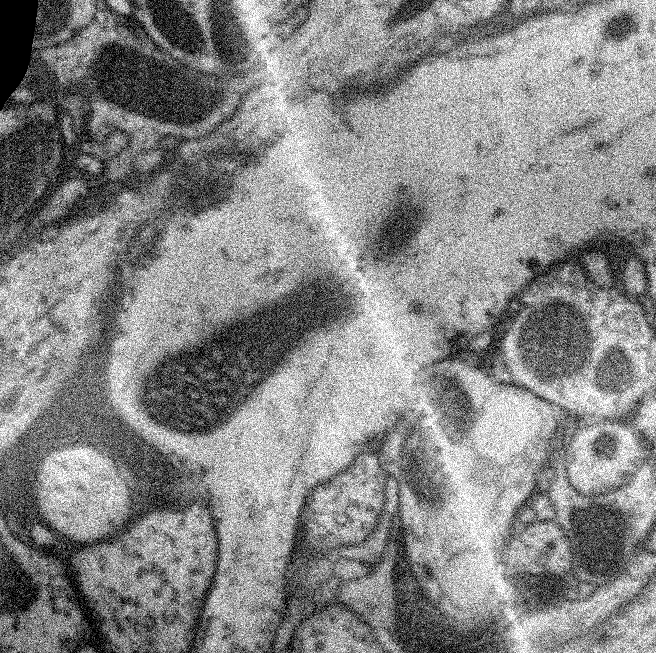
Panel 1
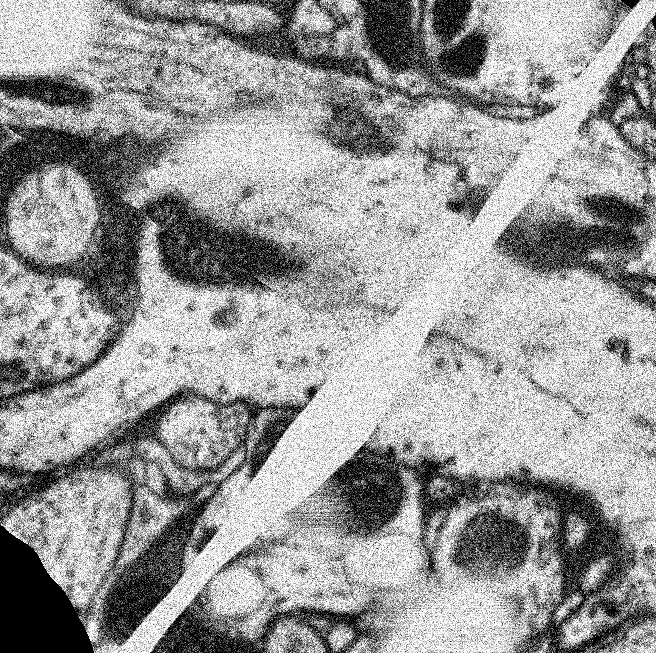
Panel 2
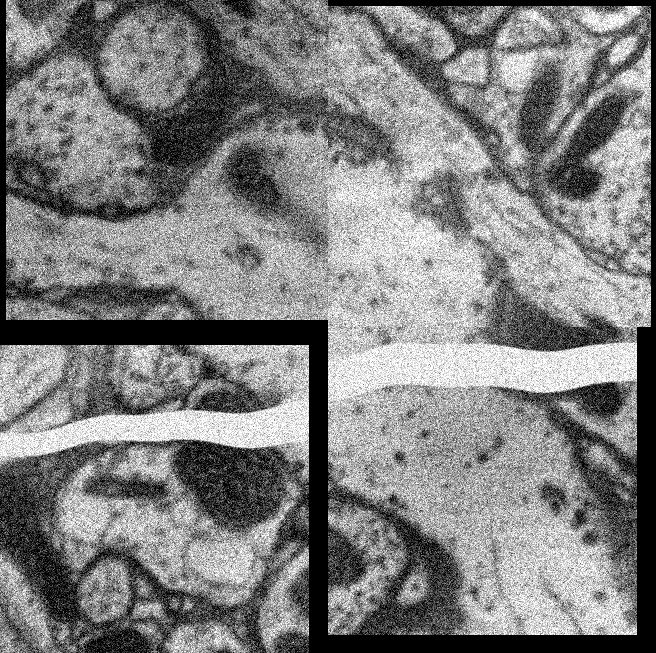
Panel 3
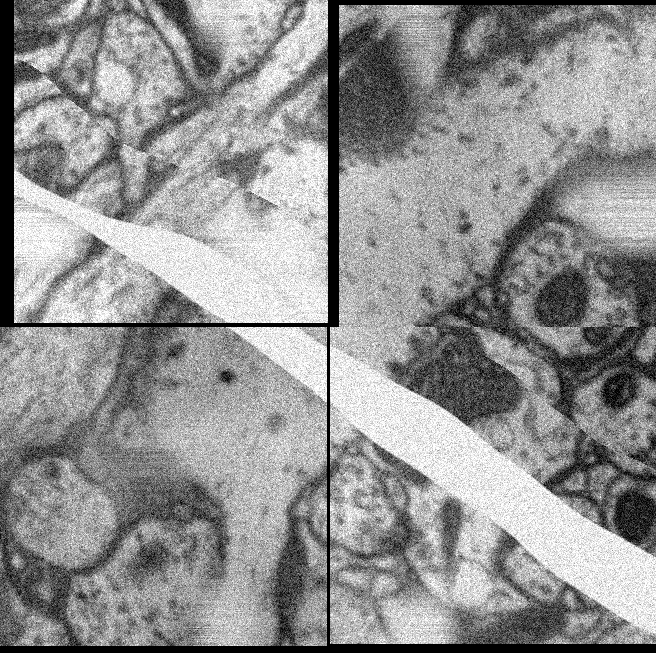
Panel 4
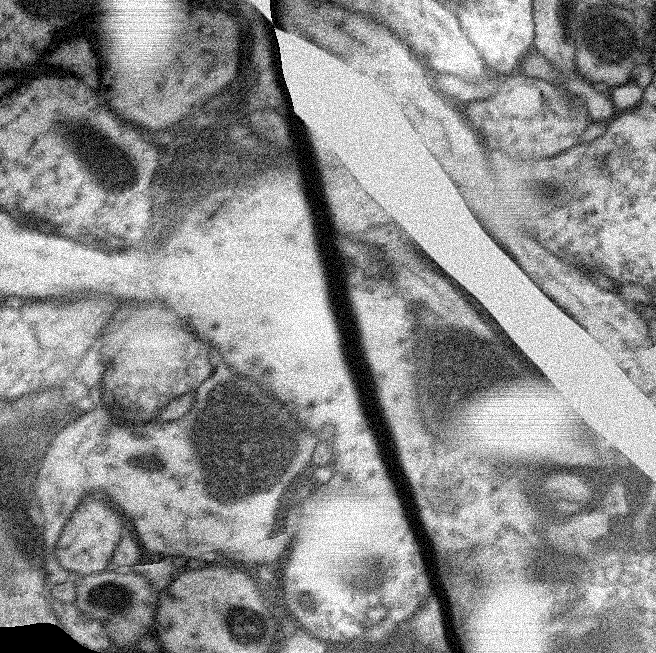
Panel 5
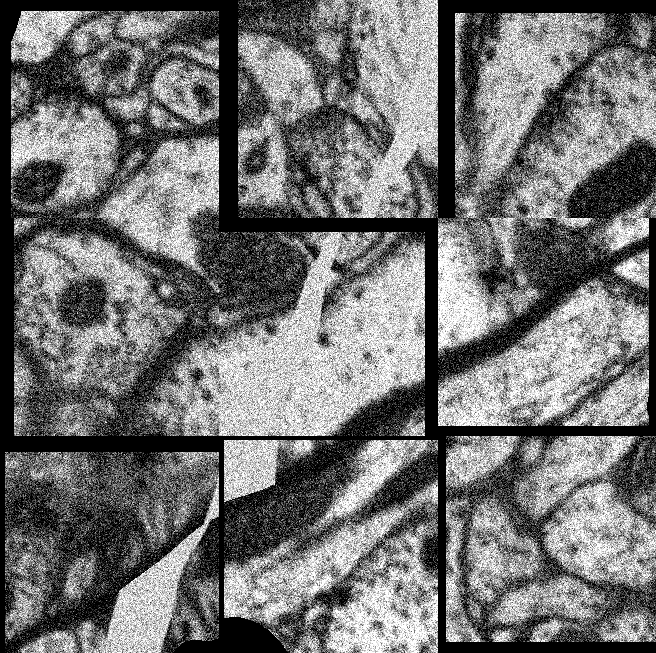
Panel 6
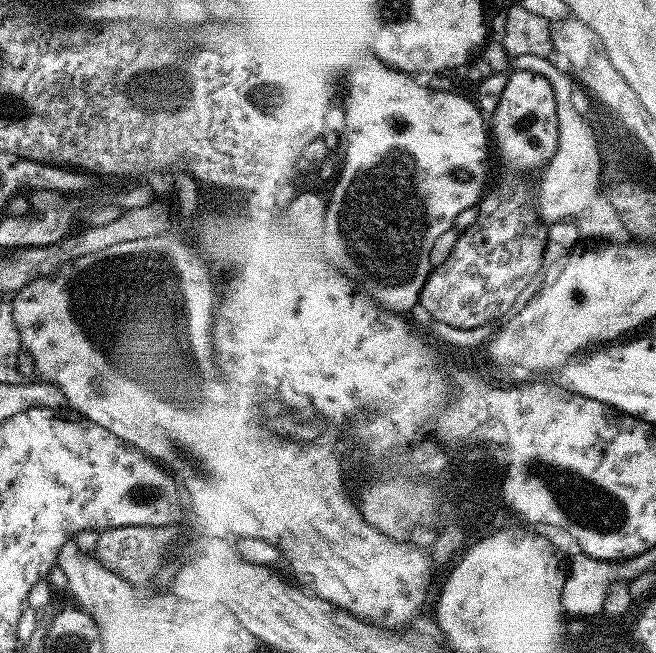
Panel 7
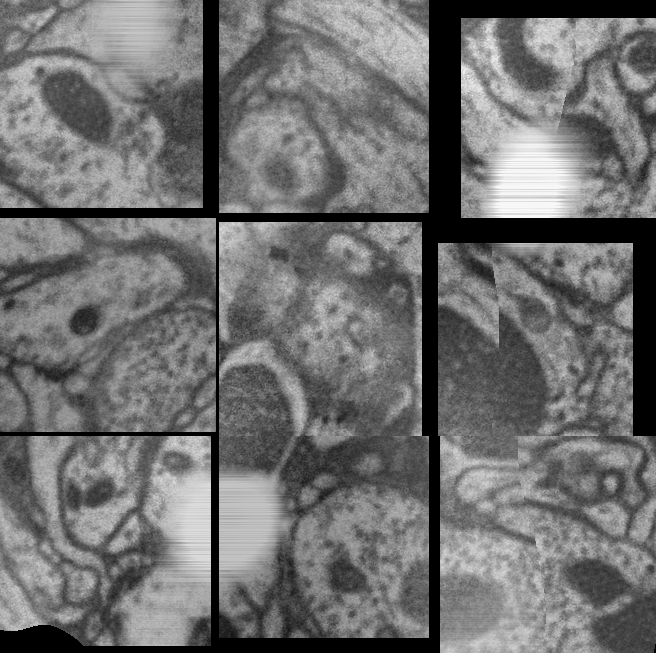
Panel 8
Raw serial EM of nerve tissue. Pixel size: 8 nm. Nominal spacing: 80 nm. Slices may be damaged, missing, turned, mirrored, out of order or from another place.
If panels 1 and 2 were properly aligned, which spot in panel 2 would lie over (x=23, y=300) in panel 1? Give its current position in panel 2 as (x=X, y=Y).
(x=148, y=45)

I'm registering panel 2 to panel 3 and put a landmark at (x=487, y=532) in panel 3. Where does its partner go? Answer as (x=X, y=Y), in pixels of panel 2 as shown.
(x=578, y=411)

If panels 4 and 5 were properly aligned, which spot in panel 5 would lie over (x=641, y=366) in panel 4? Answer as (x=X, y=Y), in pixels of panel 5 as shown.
(x=265, y=644)

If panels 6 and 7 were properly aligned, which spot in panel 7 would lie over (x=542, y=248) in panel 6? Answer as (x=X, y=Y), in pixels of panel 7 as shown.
(x=477, y=469)

